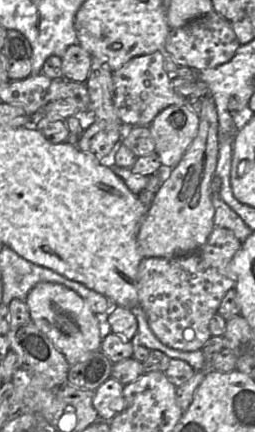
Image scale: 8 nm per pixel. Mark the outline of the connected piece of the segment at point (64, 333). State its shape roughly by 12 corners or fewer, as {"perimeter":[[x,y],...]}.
{"perimeter":[[40,282],[31,322],[70,366],[101,350],[97,316],[70,288]]}

